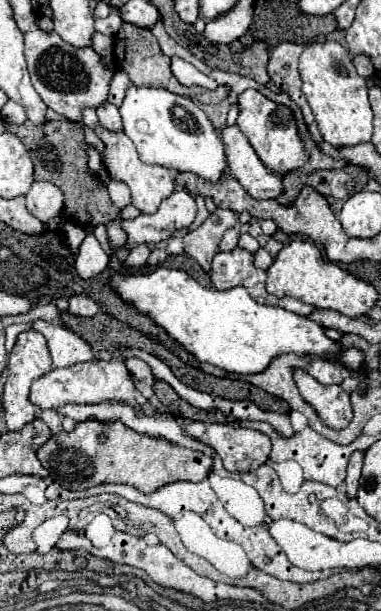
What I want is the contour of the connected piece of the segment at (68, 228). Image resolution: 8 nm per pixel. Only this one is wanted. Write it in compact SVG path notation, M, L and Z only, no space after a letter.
M65 224L63 226L63 232L65 232L65 244L71 248L71 252L79 252L79 244L83 242L85 238L85 230L77 224Z

